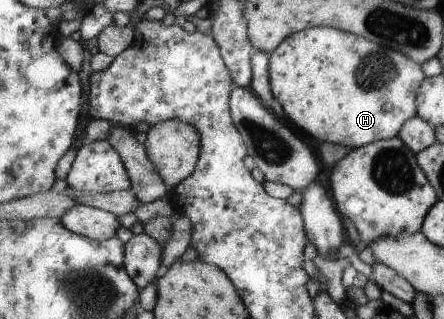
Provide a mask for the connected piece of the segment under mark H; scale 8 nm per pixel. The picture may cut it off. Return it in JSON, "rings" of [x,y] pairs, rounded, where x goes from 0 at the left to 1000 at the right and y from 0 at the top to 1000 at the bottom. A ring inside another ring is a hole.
{"rings":[[[709,82],[655,107],[653,116],[644,119],[644,125],[622,150],[617,166],[610,166],[610,172],[613,182],[606,216],[619,307],[631,320],[642,357],[651,367],[655,382],[671,395],[671,408],[680,404],[694,423],[712,433],[712,439],[725,439],[727,448],[752,448],[788,461],[791,467],[804,467],[842,442],[881,436],[899,423],[899,414],[905,408],[917,376],[939,361],[939,301],[959,245],[959,232],[955,232],[955,219],[950,219],[950,207],[944,194],[937,194],[908,163],[865,147],[802,103],[788,103],[757,85]]]}

